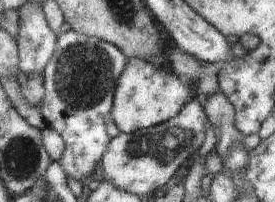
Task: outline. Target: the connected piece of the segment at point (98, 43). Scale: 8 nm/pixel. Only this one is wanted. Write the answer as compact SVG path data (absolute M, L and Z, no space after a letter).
M71 29L59 36L55 55L46 69L48 102L41 112L47 125L65 137L66 150L59 163L63 165L67 179L73 178L85 185L103 163L113 141L107 133L107 117L114 110L117 85L130 59L117 44L91 34Z

